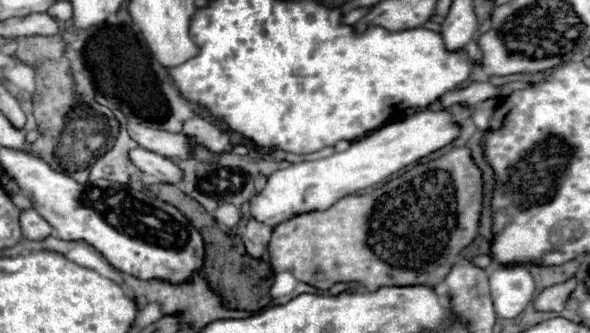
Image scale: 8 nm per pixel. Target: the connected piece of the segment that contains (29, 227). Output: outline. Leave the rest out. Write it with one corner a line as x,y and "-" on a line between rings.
24,210
20,214
20,228
28,240
44,240
52,234
52,226
40,214
36,214
36,210

